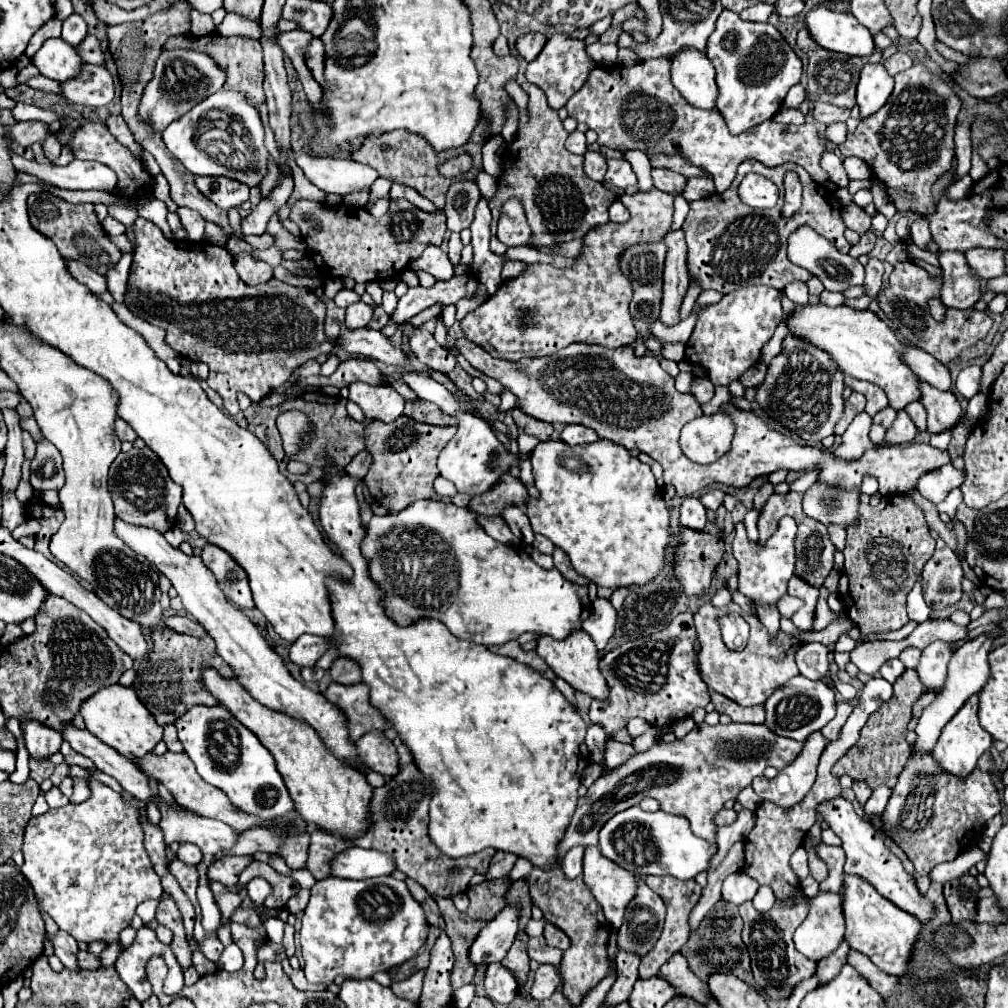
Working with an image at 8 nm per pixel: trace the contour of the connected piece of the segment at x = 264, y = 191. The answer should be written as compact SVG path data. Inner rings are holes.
M270 156L268 160L267 174L264 176L260 186L261 194L263 197L267 197L267 195L271 193L273 187L277 185L278 179L278 167L275 164L273 158Z

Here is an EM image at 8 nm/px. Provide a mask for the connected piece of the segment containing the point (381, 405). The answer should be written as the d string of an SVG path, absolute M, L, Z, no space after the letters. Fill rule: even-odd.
M351 383L349 399L363 409L365 417L373 417L385 423L395 421L405 407L405 399L401 399L401 395L393 391L393 387L385 387L385 385L373 387L367 383Z

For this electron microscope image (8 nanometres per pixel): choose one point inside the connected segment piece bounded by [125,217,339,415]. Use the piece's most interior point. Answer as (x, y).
(253, 338)

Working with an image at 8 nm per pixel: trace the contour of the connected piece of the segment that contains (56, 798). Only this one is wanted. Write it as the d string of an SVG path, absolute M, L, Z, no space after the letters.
M57 786L51 787L51 789L45 793L45 799L47 799L50 808L60 808L63 807L63 805L67 805L67 797L61 793Z

